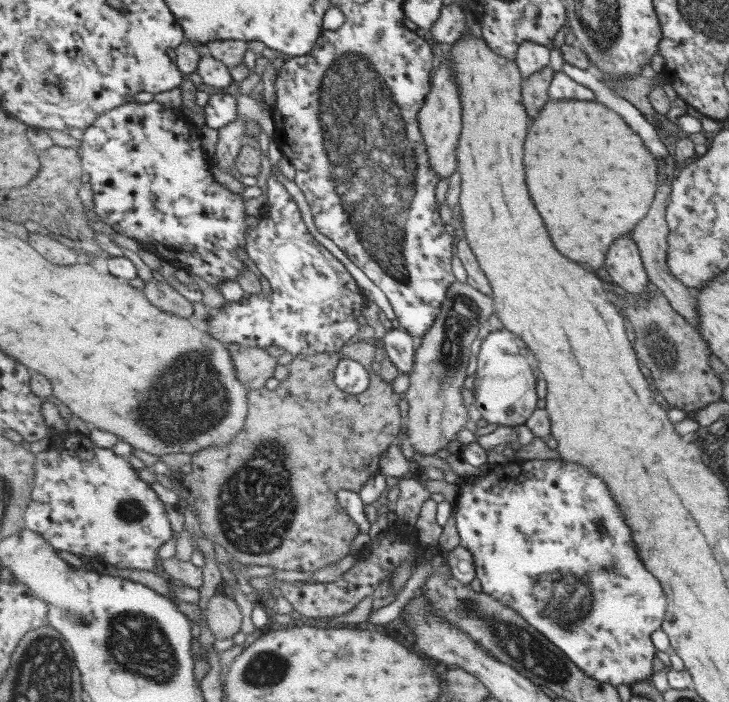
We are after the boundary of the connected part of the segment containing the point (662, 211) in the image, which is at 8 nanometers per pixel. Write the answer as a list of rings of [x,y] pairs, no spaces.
[[[673,182],[658,185],[658,192],[655,200],[652,202],[650,212],[639,222],[639,226],[635,228],[635,238],[639,250],[647,269],[650,282],[653,288],[660,289],[668,299],[672,306],[681,313],[695,328],[701,331],[701,319],[699,319],[699,301],[695,297],[694,288],[687,286],[683,281],[679,280],[672,272],[668,263],[668,250],[670,249],[670,223],[667,220],[667,205],[670,202],[671,191],[673,191]]]

